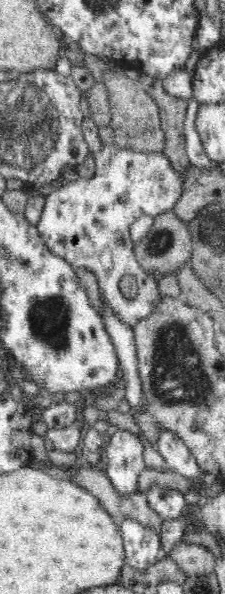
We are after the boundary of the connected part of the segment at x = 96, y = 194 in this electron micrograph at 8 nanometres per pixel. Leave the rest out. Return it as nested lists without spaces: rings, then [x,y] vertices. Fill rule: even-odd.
[[[87,115],[81,121],[83,136],[96,162],[94,176],[87,180],[79,178],[77,181],[65,181],[56,191],[48,193],[44,197],[44,207],[42,207],[37,229],[40,236],[44,238],[46,246],[54,254],[62,256],[62,259],[73,266],[86,268],[95,274],[103,301],[107,301],[118,312],[118,316],[134,328],[137,321],[154,308],[154,305],[164,296],[160,295],[159,284],[154,281],[153,275],[134,257],[134,241],[129,231],[131,224],[142,215],[156,217],[172,210],[185,193],[188,172],[179,173],[173,161],[164,152],[127,150],[118,148],[114,143],[105,145],[100,140],[98,128],[93,117],[88,118]],[[124,277],[128,281],[134,281],[136,285],[134,297],[126,297],[120,291],[120,281]]]

